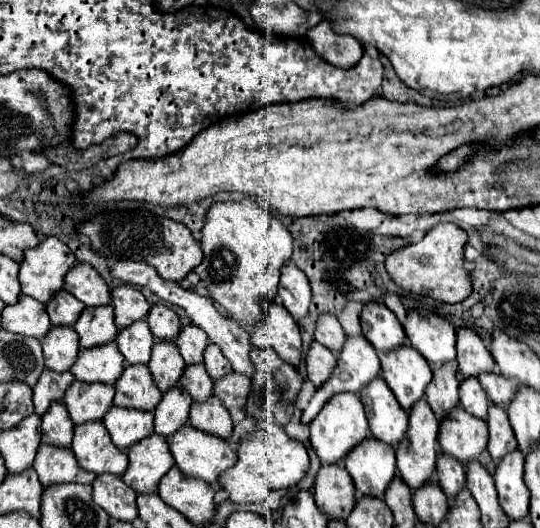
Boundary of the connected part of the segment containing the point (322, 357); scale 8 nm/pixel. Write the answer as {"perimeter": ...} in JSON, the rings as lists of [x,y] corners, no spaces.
{"perimeter":[[[313,341],[309,345],[309,351],[307,351],[307,357],[305,357],[305,363],[307,363],[307,379],[315,385],[315,387],[321,387],[329,375],[333,373],[333,367],[335,367],[335,353],[329,351],[325,345]]]}

